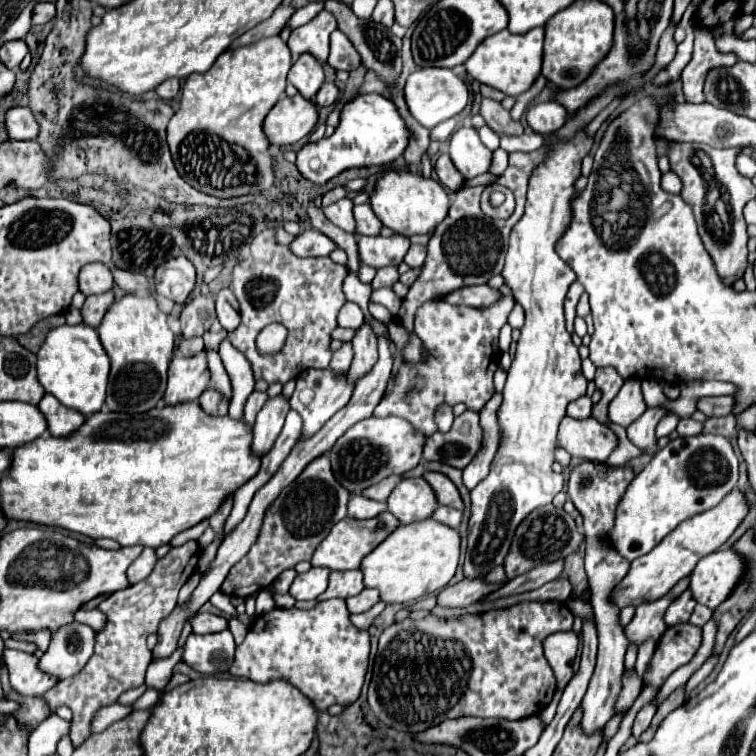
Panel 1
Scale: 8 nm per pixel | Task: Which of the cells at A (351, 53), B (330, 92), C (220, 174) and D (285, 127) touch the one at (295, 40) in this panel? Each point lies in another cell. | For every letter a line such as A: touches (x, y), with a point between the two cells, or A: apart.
A: touches (328, 44)
B: apart
C: touches (289, 51)
D: apart

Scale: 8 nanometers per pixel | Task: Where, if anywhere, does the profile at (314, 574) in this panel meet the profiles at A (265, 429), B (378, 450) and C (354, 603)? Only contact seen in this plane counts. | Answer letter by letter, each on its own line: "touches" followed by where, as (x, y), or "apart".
A: apart
B: apart
C: apart

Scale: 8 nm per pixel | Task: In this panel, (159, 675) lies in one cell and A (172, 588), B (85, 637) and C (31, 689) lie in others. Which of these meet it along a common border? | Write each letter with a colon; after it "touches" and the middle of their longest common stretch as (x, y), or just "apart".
A: touches (145, 672)
B: apart
C: apart

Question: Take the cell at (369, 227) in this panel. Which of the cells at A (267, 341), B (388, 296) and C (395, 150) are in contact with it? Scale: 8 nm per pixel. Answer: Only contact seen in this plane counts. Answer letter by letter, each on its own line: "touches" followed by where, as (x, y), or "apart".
A: apart
B: apart
C: apart

